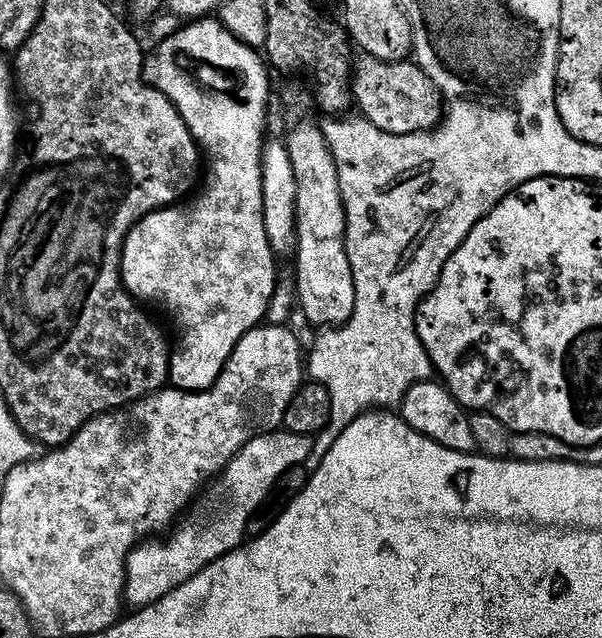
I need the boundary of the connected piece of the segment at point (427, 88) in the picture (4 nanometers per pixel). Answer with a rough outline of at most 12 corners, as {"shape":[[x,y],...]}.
{"shape":[[355,57],[354,108],[379,132],[427,132],[440,91],[411,59]]}

